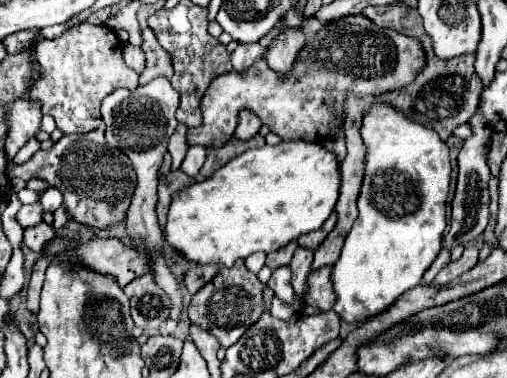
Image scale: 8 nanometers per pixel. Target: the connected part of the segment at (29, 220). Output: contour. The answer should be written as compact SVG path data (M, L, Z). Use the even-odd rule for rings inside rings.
M32 204L32 206L22 206L20 212L18 212L18 222L22 224L22 228L28 228L28 226L36 226L40 222L44 222L44 210L42 210L42 204Z

